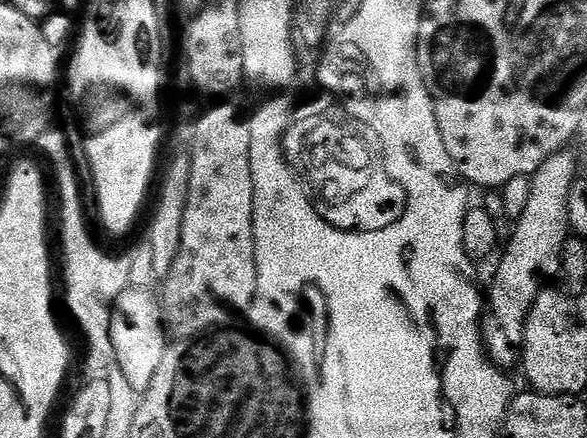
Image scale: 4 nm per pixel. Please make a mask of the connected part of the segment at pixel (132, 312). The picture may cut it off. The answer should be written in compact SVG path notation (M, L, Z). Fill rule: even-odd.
M125 288L124 293L116 299L110 326L110 338L114 342L116 355L115 367L120 368L122 374L126 374L126 382L130 382L130 386L141 394L150 386L154 370L158 370L158 362L162 362L166 347L162 304L157 293L155 296L153 292L147 288Z

